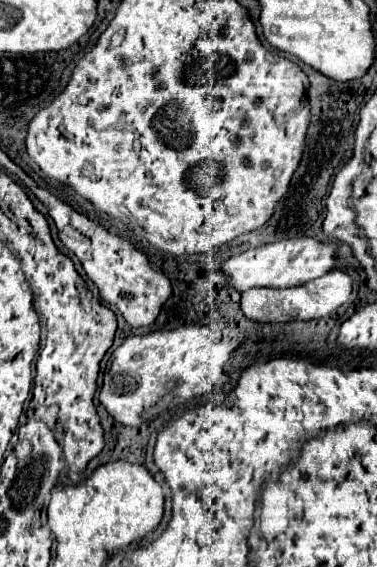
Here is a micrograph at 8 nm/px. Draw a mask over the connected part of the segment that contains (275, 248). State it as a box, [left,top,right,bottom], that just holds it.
[223,238,337,292]

